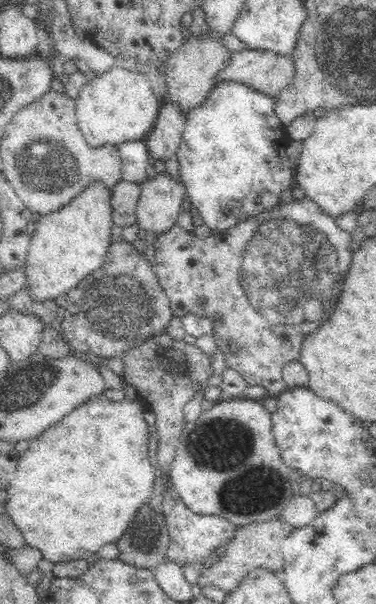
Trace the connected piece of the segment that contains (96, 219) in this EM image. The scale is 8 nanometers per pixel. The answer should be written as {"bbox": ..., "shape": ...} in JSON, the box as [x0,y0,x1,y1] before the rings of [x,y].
{"bbox":[26,180,112,301],"shape":[[[102,180],[90,182],[72,201],[52,213],[40,216],[26,255],[26,288],[36,301],[55,299],[76,287],[81,279],[95,272],[106,259],[111,245],[112,190]]]}

